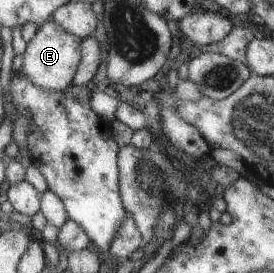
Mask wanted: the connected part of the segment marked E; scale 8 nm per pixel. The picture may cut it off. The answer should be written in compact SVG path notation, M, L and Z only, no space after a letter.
M49 16L38 25L38 30L28 42L23 53L22 72L36 86L49 91L63 91L72 84L78 70L82 56L81 38L65 31L53 18Z

